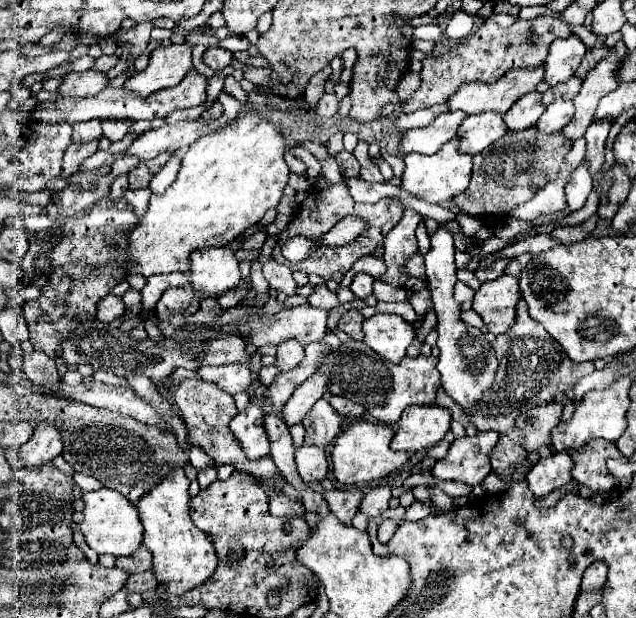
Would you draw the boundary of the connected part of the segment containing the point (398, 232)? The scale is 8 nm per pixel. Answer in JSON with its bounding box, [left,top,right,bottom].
[382,209,424,287]

